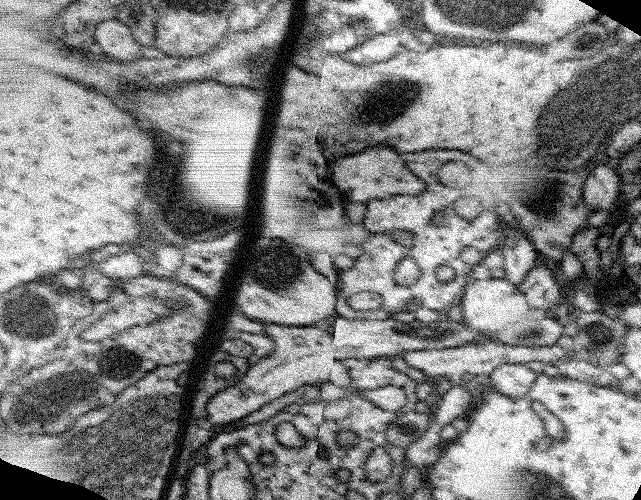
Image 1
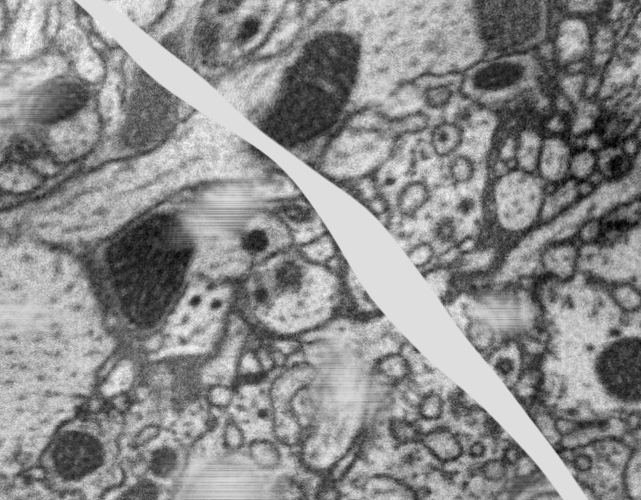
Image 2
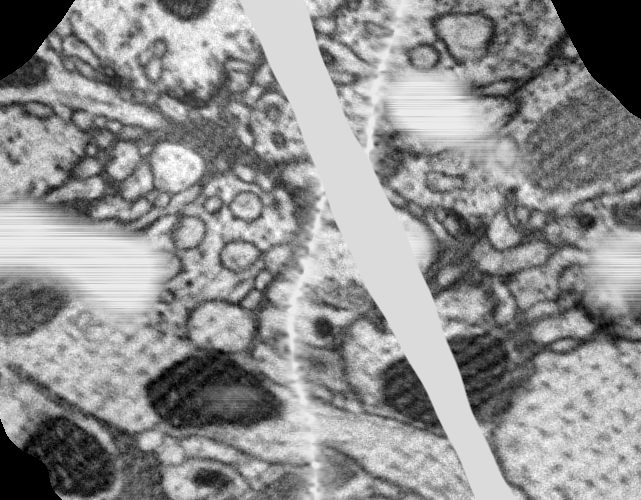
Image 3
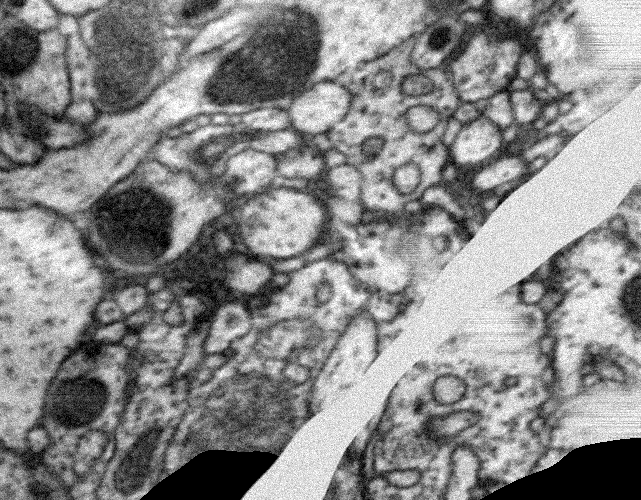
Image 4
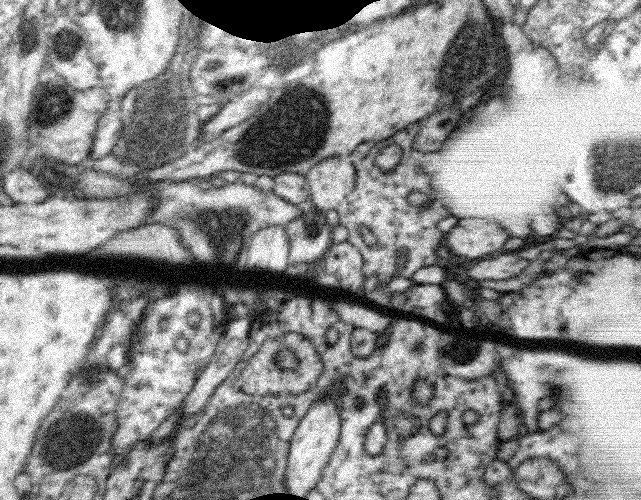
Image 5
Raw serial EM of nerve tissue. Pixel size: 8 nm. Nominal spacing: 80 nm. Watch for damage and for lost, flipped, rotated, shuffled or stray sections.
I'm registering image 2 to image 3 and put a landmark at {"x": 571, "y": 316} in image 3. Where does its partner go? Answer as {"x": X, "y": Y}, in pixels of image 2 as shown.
{"x": 118, "y": 390}

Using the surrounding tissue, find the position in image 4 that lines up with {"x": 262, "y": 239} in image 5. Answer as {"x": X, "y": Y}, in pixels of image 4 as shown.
{"x": 236, "y": 163}

